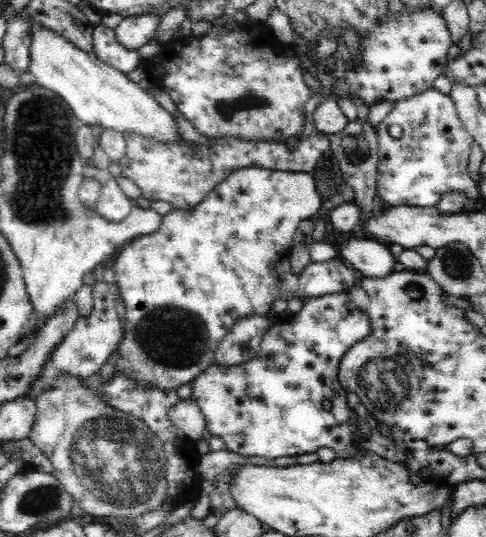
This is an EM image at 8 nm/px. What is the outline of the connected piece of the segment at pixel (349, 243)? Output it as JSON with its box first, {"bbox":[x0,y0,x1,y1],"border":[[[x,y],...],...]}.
{"bbox":[336,237,398,279],"border":[[[344,237],[336,246],[339,257],[360,278],[384,279],[395,272],[398,259],[391,252],[390,245],[373,238]]]}

